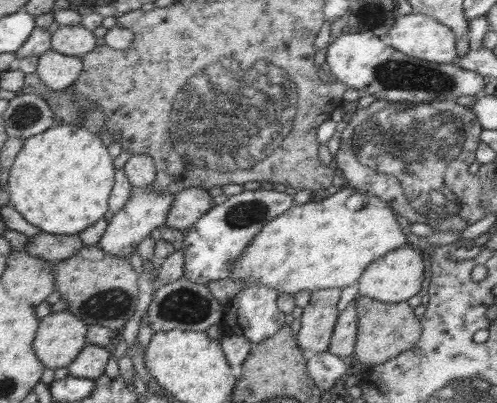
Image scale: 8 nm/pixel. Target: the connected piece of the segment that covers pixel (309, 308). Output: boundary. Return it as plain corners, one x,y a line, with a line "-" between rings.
339,288
316,289
303,308
297,343
308,355
329,350
329,342
339,315
336,305
340,293

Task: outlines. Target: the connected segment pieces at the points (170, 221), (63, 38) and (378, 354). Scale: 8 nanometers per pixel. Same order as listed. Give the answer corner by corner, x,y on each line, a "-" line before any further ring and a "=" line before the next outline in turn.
191,187
176,194
170,208
165,226
183,230
189,229
213,205
208,190
=
80,25
59,27
51,35
51,49
66,56
84,56
94,50
96,36
=
357,294
357,335
354,356
363,364
377,365
393,359
405,350
412,349
421,335
421,322
414,315
414,309
404,302
383,303
373,298

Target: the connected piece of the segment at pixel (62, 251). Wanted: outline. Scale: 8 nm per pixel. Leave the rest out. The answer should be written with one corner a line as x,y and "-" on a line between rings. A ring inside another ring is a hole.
40,233
31,236
25,252
30,253
32,257
59,263
80,252
84,247
82,239
77,234
48,234

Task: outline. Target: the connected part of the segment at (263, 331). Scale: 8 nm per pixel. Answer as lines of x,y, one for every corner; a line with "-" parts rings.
265,284
248,286
239,291
226,305
225,315
221,323
225,334
245,336
252,345
256,345
276,334
286,320
285,313
277,305
278,295
274,289

